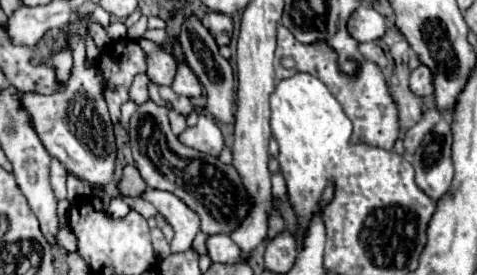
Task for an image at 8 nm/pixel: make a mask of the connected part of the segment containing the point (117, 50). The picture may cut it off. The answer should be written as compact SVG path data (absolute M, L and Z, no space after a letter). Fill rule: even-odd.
M133 39L111 43L101 51L99 69L105 77L105 101L113 123L121 117L121 103L129 101L129 87L137 73L145 73L145 53Z

